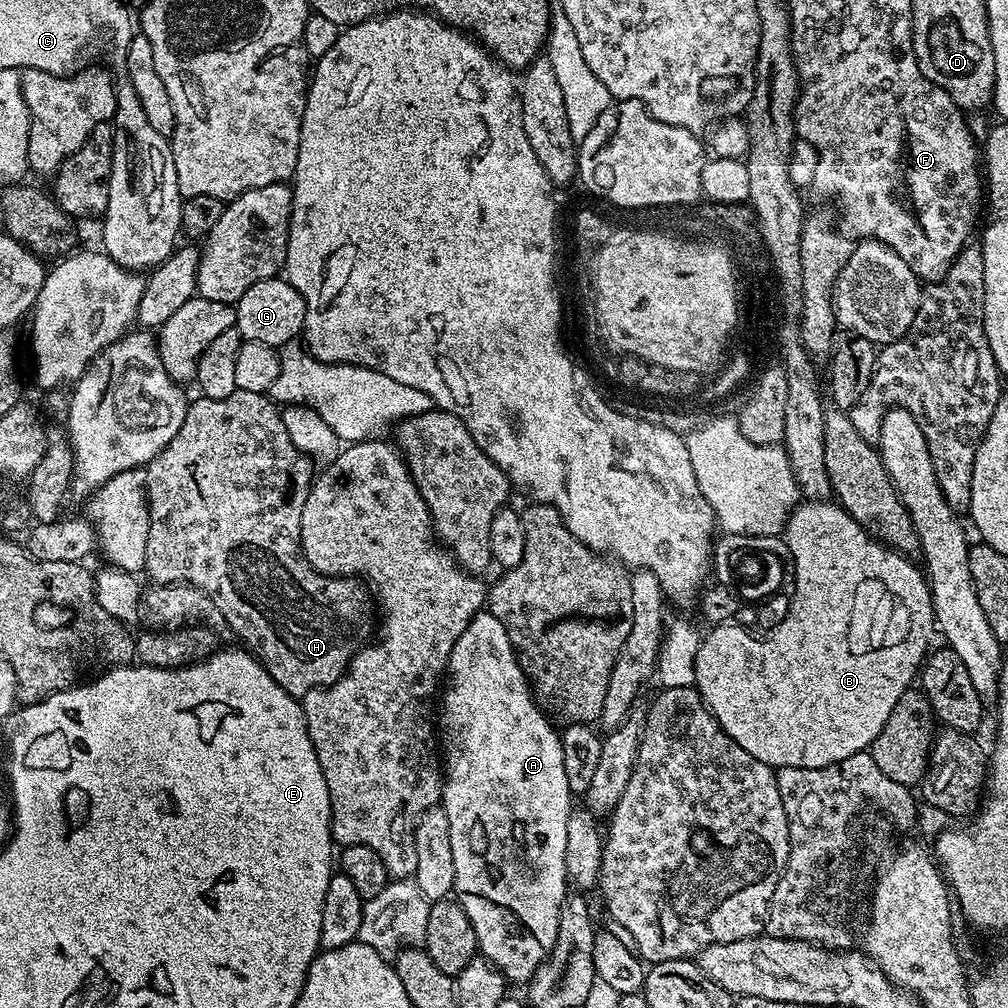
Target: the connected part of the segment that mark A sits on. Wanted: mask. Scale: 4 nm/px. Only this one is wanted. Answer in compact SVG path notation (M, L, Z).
M490 611L477 612L466 626L466 630L462 630L462 634L454 642L454 650L448 659L446 683L438 700L438 740L442 745L444 777L444 789L440 799L446 818L450 822L450 850L454 854L454 899L462 906L462 910L466 910L470 926L474 926L479 955L490 961L508 982L531 980L538 966L550 954L554 938L558 938L558 910L562 910L562 902L570 888L566 874L566 822L574 811L574 793L566 786L566 770L562 767L561 733L555 732L552 727L553 721L540 709L528 679L520 669L520 658L515 646L510 642L510 634L506 634L506 626L502 626L502 622L498 622L498 618L494 618Z

